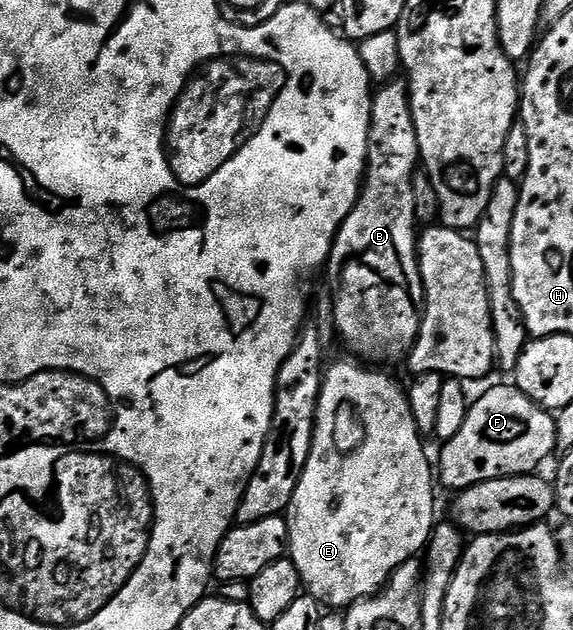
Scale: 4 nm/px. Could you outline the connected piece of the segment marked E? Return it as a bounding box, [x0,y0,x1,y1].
[285,361,437,608]

